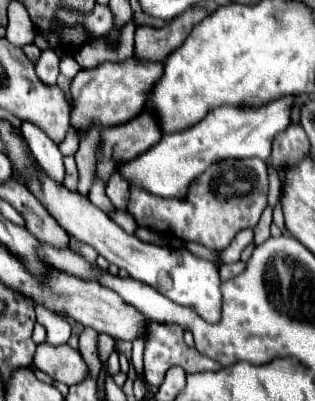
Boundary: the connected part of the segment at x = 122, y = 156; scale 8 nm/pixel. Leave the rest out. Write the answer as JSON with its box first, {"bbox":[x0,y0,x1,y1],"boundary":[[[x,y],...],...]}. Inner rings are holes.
{"bbox":[97,109,161,181],"boundary":[[[145,109],[135,119],[123,125],[105,127],[101,133],[103,149],[101,157],[97,159],[97,177],[107,181],[119,161],[135,159],[149,147],[157,145],[161,135],[161,127],[153,117],[151,109]]]}

